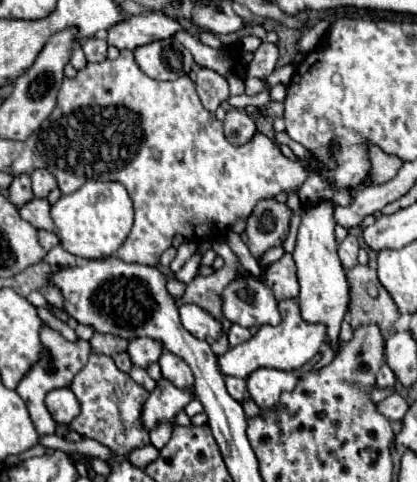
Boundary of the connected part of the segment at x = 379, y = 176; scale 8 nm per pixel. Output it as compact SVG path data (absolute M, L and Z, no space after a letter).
M377 146L371 148L371 176L365 180L367 184L383 184L389 182L391 178L397 176L399 168L401 168L401 160L395 156L385 154L383 150L379 150Z

